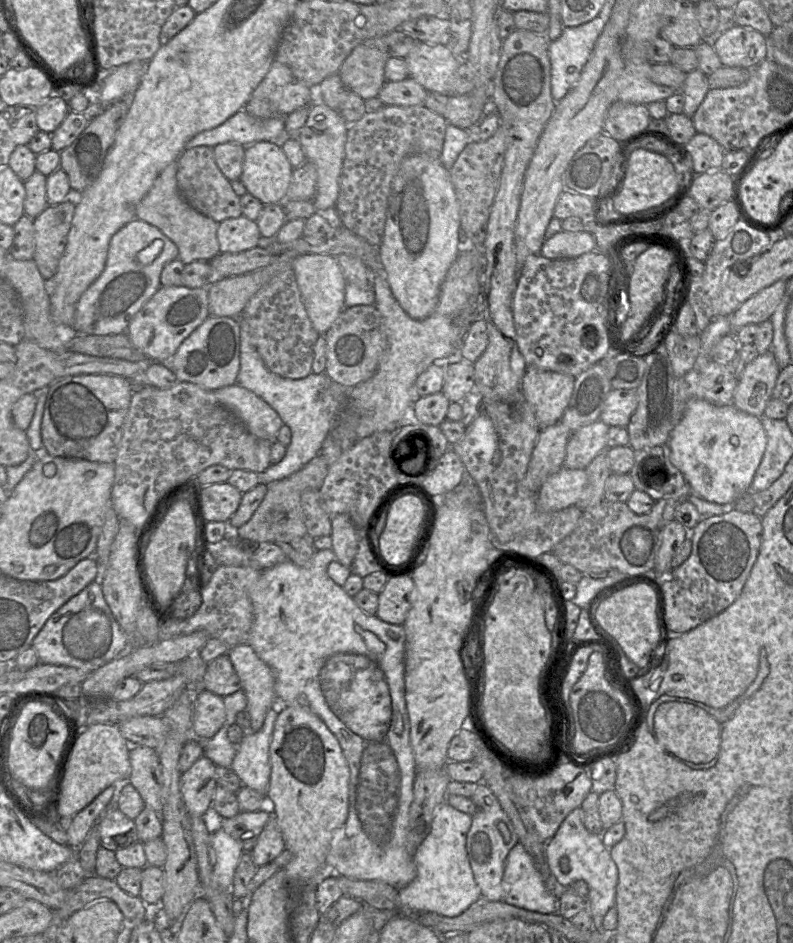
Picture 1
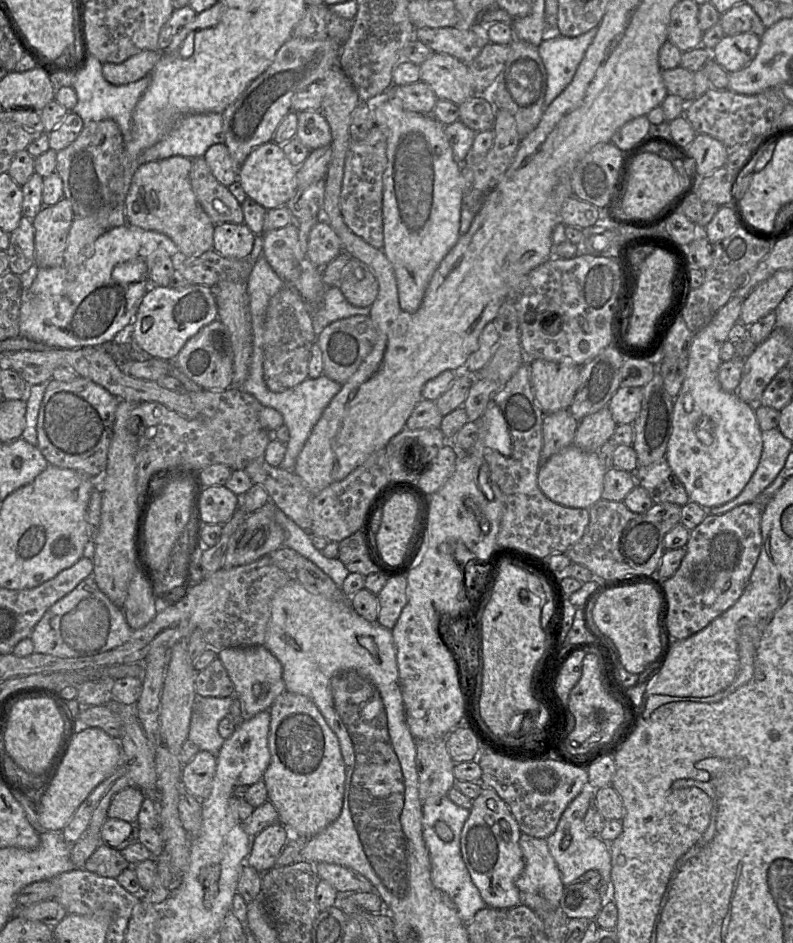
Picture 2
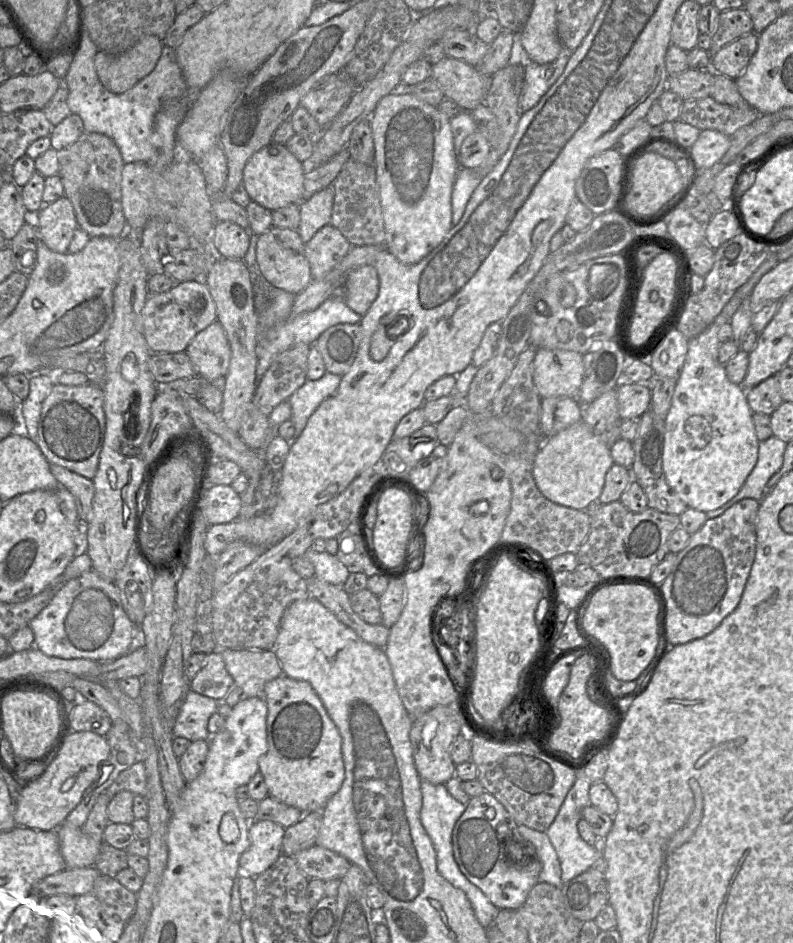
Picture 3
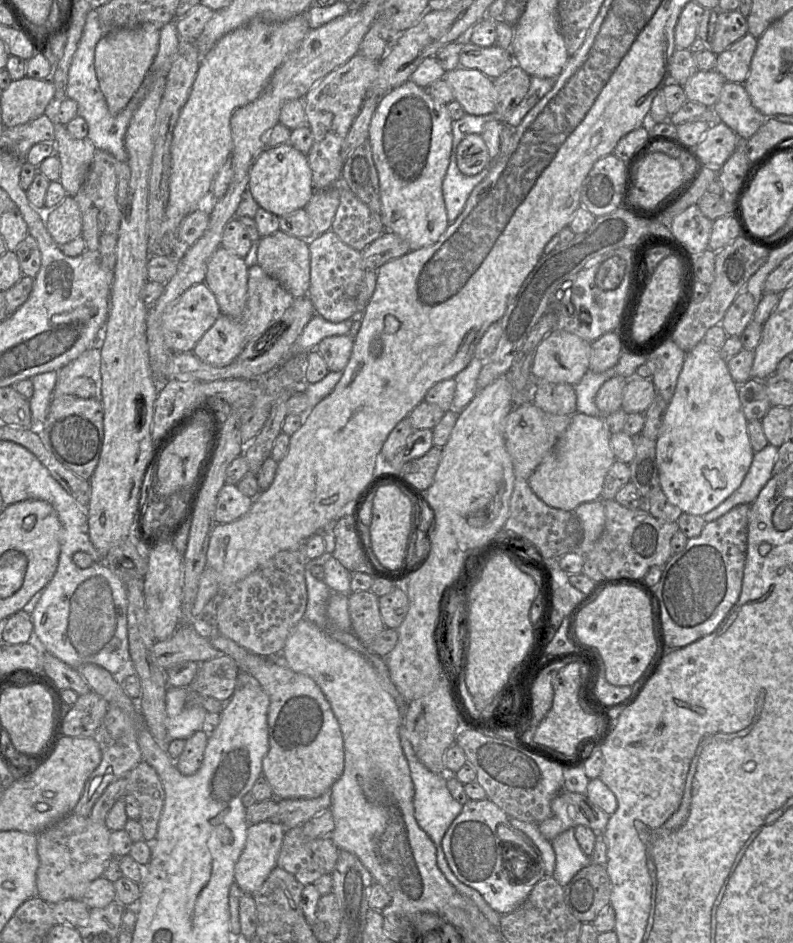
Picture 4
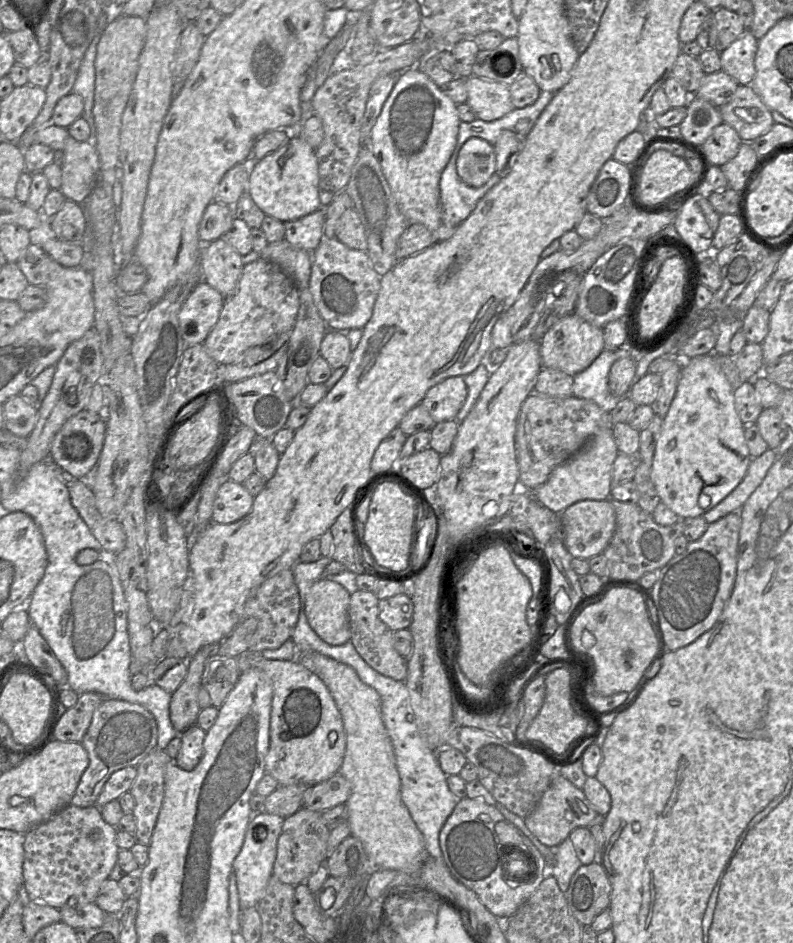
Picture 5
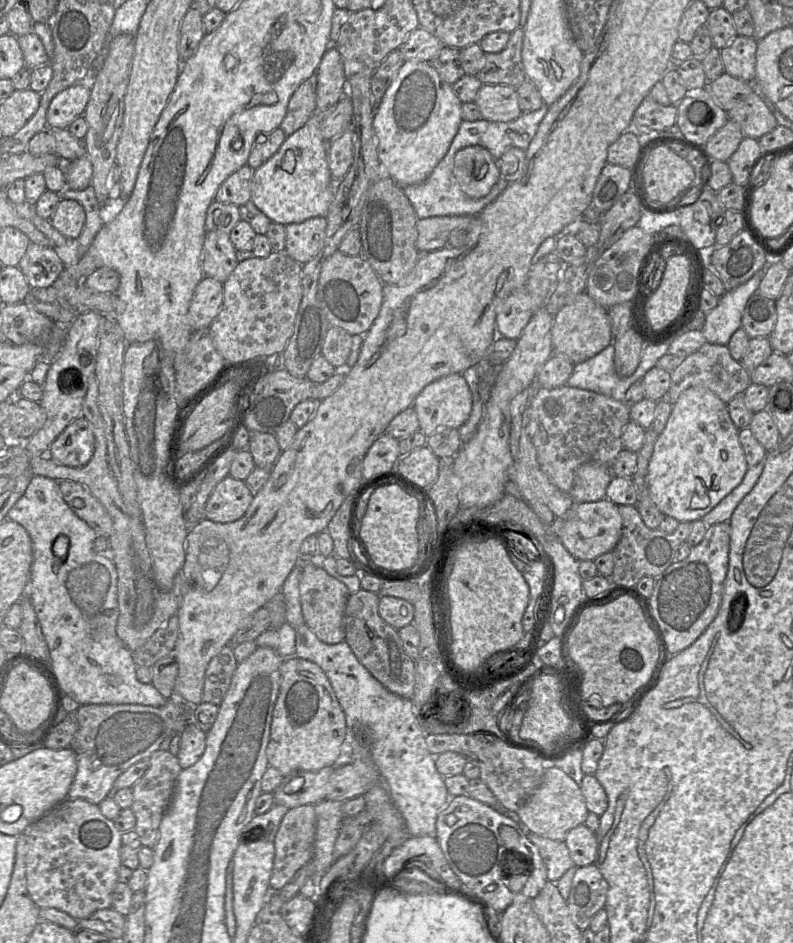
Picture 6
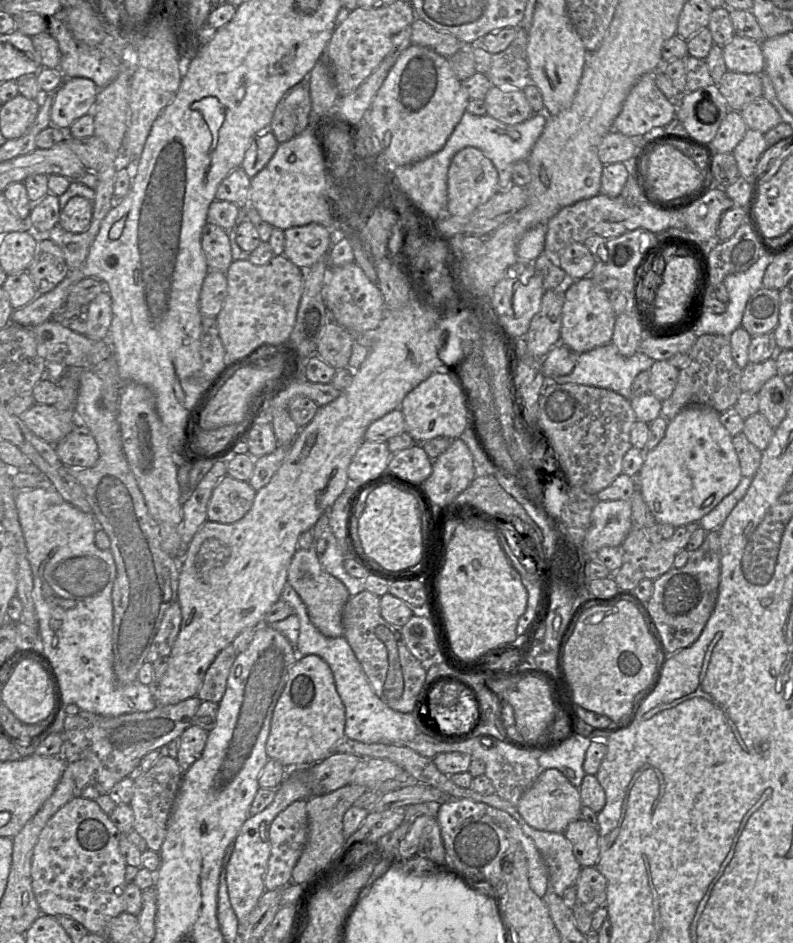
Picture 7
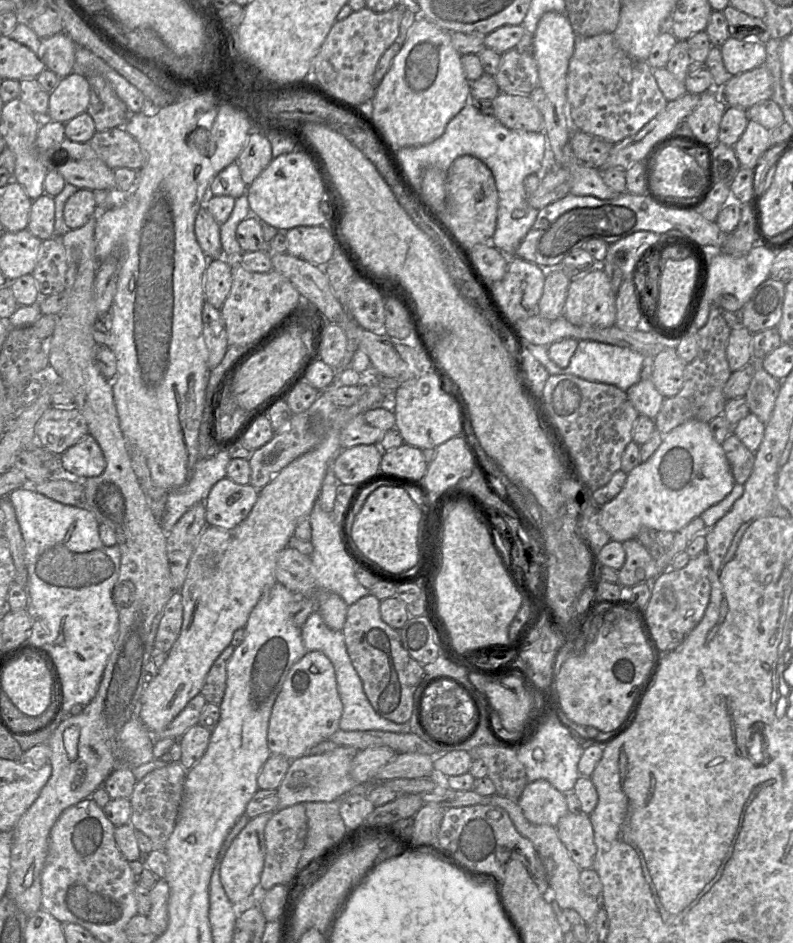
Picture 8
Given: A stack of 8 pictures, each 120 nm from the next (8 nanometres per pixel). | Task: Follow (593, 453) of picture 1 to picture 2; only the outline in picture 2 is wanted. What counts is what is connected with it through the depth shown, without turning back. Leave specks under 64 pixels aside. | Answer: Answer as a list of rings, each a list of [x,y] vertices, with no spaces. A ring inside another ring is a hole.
[[[608,407],[579,421],[573,445],[586,452],[598,452],[609,441],[617,427]]]

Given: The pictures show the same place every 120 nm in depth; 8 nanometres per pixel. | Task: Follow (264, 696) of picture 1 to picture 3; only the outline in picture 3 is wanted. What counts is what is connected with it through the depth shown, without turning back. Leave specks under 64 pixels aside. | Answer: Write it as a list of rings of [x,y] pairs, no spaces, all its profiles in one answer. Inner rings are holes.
[[[220,649],[225,667],[245,698],[263,697],[267,682],[283,674],[273,650]]]

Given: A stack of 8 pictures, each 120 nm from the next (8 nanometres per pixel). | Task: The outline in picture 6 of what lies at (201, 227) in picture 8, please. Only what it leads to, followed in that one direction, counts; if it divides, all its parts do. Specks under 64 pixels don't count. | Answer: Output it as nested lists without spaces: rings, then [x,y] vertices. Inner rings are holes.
[[[219,230],[206,232],[202,249],[204,276],[224,284],[238,264],[236,251],[229,234]]]

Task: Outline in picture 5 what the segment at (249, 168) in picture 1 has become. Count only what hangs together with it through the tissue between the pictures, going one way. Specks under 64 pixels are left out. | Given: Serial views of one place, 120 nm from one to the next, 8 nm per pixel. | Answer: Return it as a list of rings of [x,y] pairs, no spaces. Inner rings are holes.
[[[297,133],[276,151],[250,164],[247,191],[265,215],[280,221],[297,220],[322,208],[318,161],[313,149]]]

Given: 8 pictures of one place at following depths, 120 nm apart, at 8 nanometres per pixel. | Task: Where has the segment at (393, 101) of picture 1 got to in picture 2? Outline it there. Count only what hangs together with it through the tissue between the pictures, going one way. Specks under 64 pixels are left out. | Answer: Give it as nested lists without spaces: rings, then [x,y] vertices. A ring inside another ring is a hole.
[[[421,80],[407,85],[392,85],[387,91],[387,96],[398,100],[407,111],[431,115],[437,101],[430,86]]]

